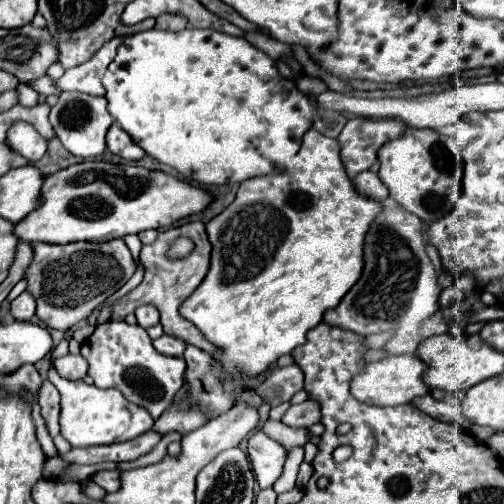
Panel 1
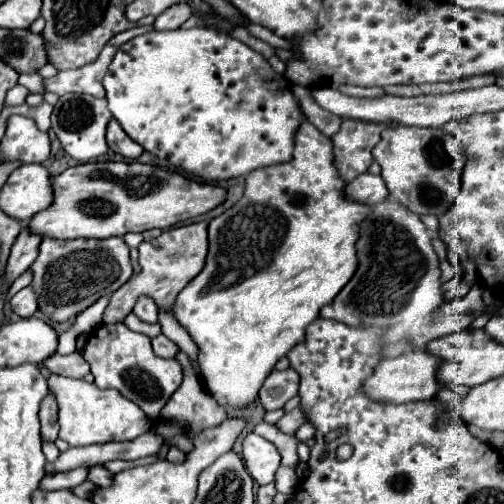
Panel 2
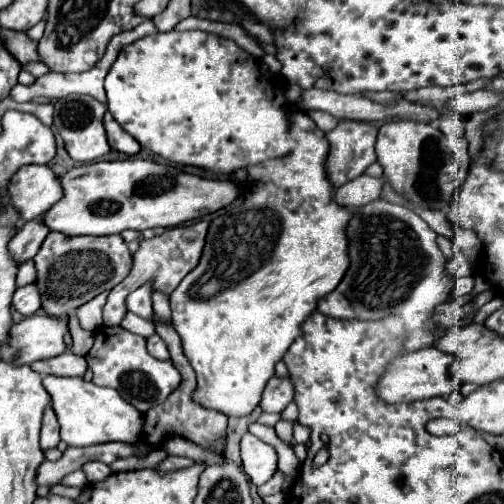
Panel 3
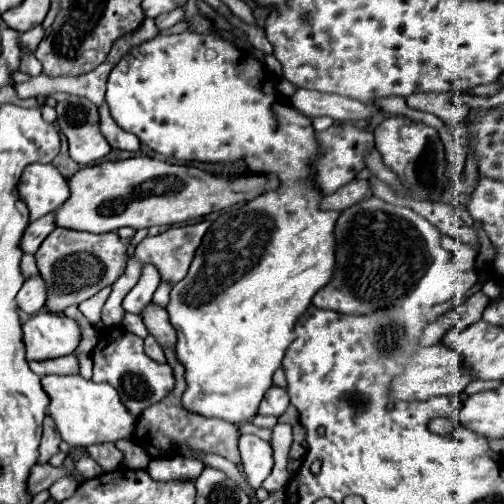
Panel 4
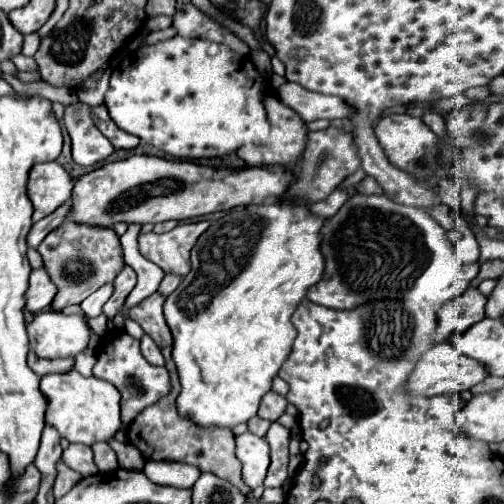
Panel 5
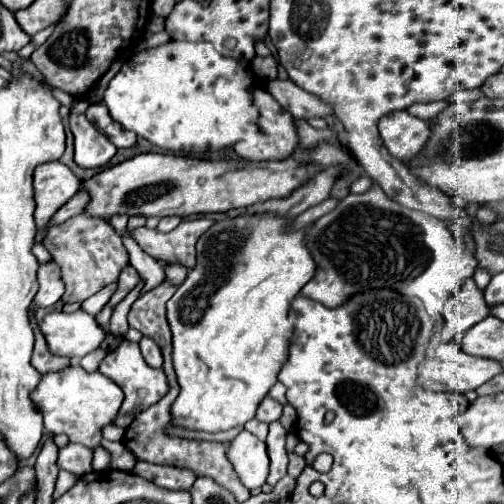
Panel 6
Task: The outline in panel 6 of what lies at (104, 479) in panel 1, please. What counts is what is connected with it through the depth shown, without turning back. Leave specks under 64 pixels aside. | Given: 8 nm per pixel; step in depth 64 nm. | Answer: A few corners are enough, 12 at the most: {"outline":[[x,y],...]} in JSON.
{"outline":[[68,444],[58,454],[58,468],[76,476],[92,472],[92,450]]}

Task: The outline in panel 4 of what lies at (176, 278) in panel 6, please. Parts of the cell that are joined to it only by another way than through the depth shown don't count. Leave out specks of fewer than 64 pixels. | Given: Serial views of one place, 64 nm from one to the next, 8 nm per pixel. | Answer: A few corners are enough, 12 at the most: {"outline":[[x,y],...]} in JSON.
{"outline":[[162,282],[152,302],[160,308],[168,306],[172,286]]}

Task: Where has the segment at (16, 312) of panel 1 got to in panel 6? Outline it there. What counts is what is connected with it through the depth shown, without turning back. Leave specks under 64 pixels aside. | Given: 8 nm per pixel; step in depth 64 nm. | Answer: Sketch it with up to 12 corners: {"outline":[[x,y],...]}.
{"outline":[[46,262],[38,268],[36,308],[48,308],[64,294],[60,268]]}

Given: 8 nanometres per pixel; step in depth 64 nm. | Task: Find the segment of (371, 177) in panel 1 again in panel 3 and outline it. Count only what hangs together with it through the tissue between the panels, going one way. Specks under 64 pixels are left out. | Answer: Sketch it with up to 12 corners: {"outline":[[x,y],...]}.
{"outline":[[362,176],[334,194],[340,206],[360,208],[382,196],[382,178]]}

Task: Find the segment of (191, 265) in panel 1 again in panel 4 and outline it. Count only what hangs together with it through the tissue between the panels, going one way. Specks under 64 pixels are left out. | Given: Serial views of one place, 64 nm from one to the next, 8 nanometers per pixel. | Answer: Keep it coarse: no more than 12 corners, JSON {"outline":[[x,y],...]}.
{"outline":[[210,220],[172,226],[136,246],[102,308],[118,326],[146,264],[172,286],[186,276]]}

